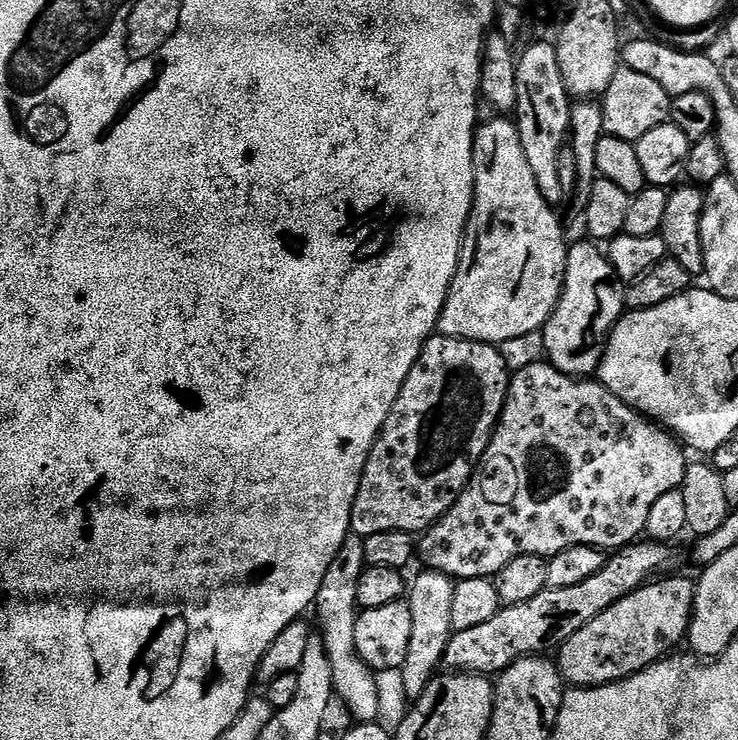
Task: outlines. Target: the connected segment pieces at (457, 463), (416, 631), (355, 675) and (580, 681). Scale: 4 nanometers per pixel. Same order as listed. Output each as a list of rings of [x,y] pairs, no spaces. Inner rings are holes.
[[[432,335],[422,346],[418,362],[414,362],[414,370],[406,374],[406,382],[366,458],[352,507],[351,535],[363,538],[382,534],[382,530],[423,534],[437,524],[464,493],[477,466],[484,459],[484,451],[500,423],[508,397],[509,379],[508,367],[497,345]]]
[[[424,570],[421,573],[413,584],[411,581],[406,592],[410,606],[410,646],[406,649],[406,662],[398,672],[398,677],[400,676],[401,682],[404,683],[404,692],[412,702],[420,699],[428,683],[434,679],[438,669],[443,665],[446,646],[454,631],[452,615],[456,584],[451,576],[443,576],[441,572]]]
[[[345,542],[342,550],[330,562],[326,578],[322,578],[322,590],[318,590],[314,612],[320,615],[318,632],[324,642],[324,649],[332,667],[332,686],[335,695],[348,707],[348,712],[356,722],[372,722],[380,712],[380,688],[372,669],[367,668],[356,654],[354,646],[354,626],[358,609],[356,606],[356,583],[364,572],[364,545],[360,542]]]
[[[672,576],[669,580],[665,578],[657,579],[655,582],[649,582],[643,588],[639,588],[637,592],[630,593],[626,598],[622,598],[618,602],[614,602],[602,614],[598,614],[598,618],[594,618],[594,622],[586,622],[586,626],[582,626],[582,630],[578,630],[578,634],[570,637],[565,644],[559,645],[558,653],[560,652],[560,660],[558,659],[558,667],[560,675],[569,685],[578,688],[597,688],[603,684],[613,684],[619,680],[625,680],[628,676],[633,676],[635,672],[642,672],[651,669],[652,665],[658,660],[665,659],[673,651],[675,644],[683,645],[688,635],[688,627],[692,621],[692,603],[696,597],[696,585],[690,579],[687,580],[684,576]]]

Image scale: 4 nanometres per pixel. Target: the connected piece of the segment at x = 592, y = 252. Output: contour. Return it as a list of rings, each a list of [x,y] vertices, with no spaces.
[[[592,242],[573,243],[569,247],[564,289],[558,306],[542,329],[547,363],[573,378],[592,378],[599,373],[604,346],[626,311],[625,285],[607,255],[595,247],[599,248]]]

